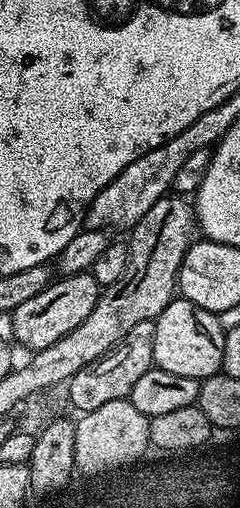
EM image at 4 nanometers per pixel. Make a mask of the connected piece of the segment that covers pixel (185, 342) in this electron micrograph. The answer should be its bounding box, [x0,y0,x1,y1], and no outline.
[154,299,224,379]

